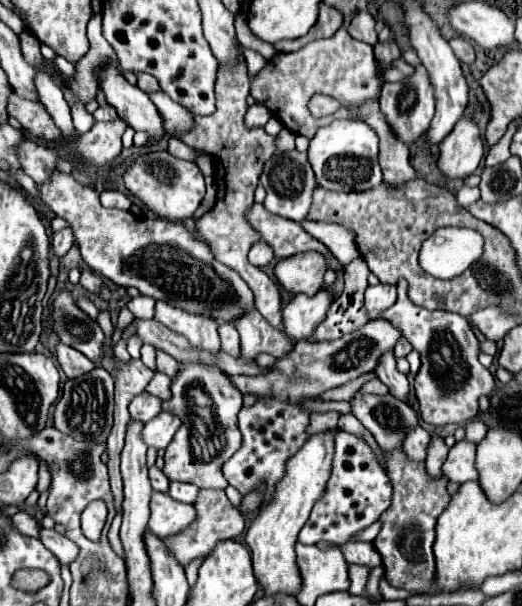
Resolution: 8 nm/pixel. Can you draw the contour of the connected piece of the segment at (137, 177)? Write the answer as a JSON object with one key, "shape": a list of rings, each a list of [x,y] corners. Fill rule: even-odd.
{"shape":[[[168,151],[138,155],[134,159],[132,167],[124,173],[124,181],[126,181],[126,187],[130,189],[130,193],[140,197],[142,203],[150,211],[154,211],[166,219],[192,217],[192,213],[198,209],[198,205],[202,203],[202,199],[206,195],[204,177],[202,177],[198,165],[190,163],[190,161],[176,159]]]}

